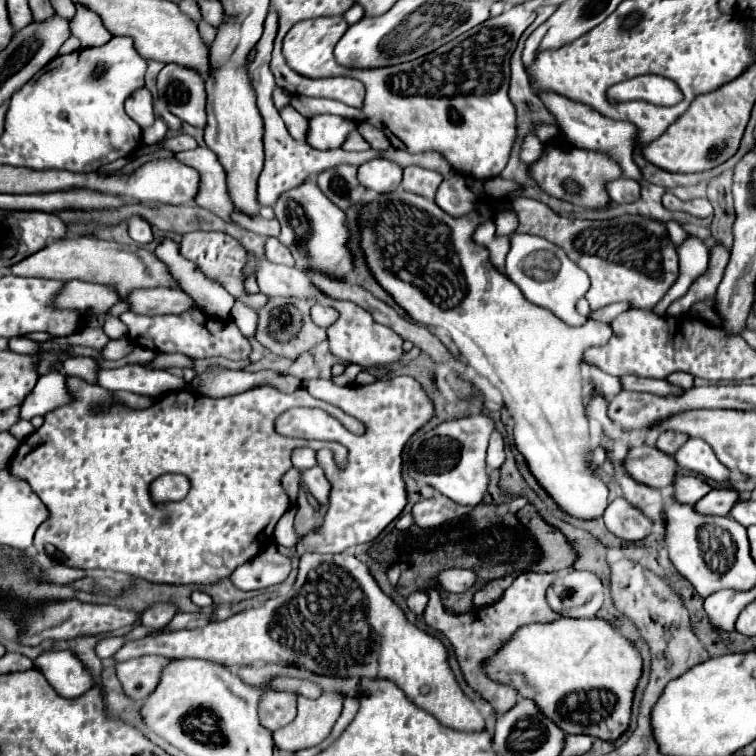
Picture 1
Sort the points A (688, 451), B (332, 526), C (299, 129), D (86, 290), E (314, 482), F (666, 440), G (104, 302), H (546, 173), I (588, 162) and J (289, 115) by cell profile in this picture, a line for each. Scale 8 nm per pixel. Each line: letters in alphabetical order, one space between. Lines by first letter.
A
B
C J
D G
E
F
H I

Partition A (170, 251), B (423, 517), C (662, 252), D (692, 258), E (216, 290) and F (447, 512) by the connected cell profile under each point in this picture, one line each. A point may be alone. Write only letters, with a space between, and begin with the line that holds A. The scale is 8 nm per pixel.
A E
B F
C
D

